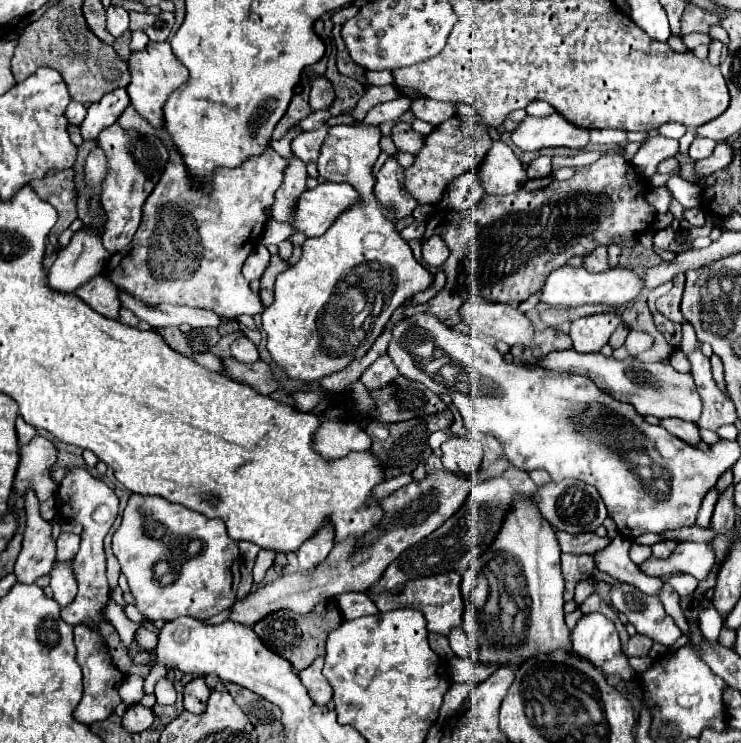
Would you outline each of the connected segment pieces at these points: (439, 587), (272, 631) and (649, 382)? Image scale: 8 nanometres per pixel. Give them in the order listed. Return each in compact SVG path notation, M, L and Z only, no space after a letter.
M446 572L440 576L430 576L430 578L420 578L420 580L412 580L406 584L402 594L382 594L382 596L374 596L374 602L378 606L380 612L390 612L390 610L398 610L398 608L418 608L420 612L424 612L424 618L428 622L428 630L436 632L436 634L450 634L454 628L462 626L462 612L464 612L464 600L462 600L462 576L458 572Z
M330 598L320 602L312 612L308 614L296 614L290 610L278 610L270 616L264 616L260 622L256 622L252 628L258 634L258 638L266 644L266 648L270 648L272 652L276 652L278 656L286 658L296 672L308 668L318 656L326 654L326 636L338 628L338 624L342 624L342 614L338 610L338 604Z
M562 350L548 354L542 362L544 368L558 370L558 372L574 372L580 376L588 376L596 382L602 392L610 394L620 402L630 402L636 412L642 416L656 416L656 418L680 418L688 422L696 422L702 412L702 398L698 396L698 388L690 374L680 374L670 364L652 362L644 364L636 358L616 360L598 354L578 354L576 350Z

